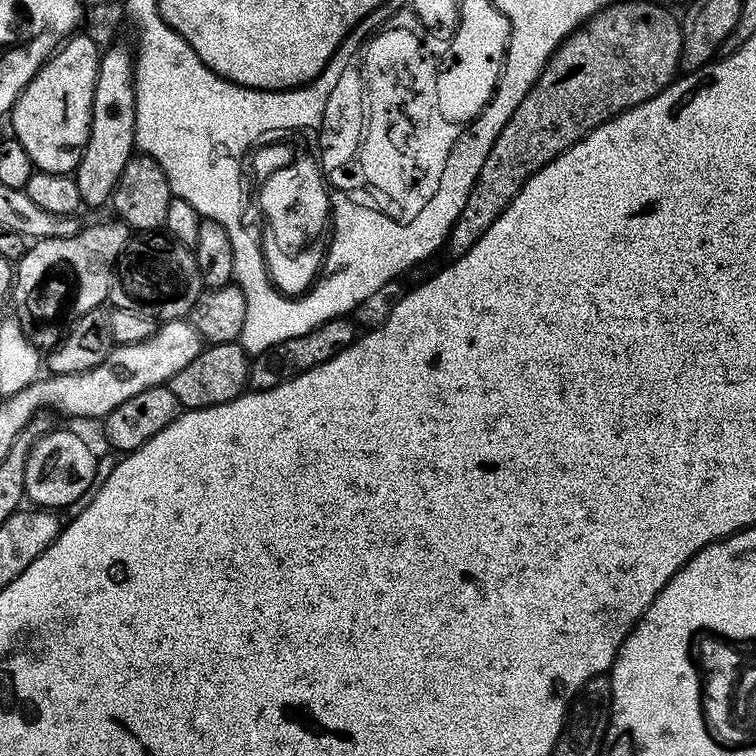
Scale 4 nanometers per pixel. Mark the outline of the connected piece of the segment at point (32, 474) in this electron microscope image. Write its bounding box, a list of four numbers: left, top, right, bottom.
[24,432,97,510]

